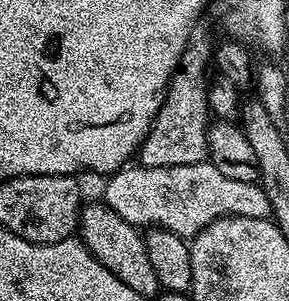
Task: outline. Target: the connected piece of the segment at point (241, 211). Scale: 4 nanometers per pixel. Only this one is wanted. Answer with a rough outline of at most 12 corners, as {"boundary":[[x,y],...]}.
{"boundary":[[208,160],[106,180],[132,225],[192,239],[220,217],[273,216],[257,181]]}

